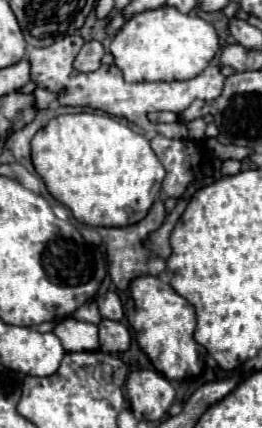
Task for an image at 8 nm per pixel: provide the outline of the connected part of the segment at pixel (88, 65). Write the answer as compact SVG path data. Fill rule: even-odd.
M87 42L83 44L81 52L75 56L75 62L73 62L73 68L77 72L95 72L99 66L101 66L101 56L105 54L103 46L99 42Z

